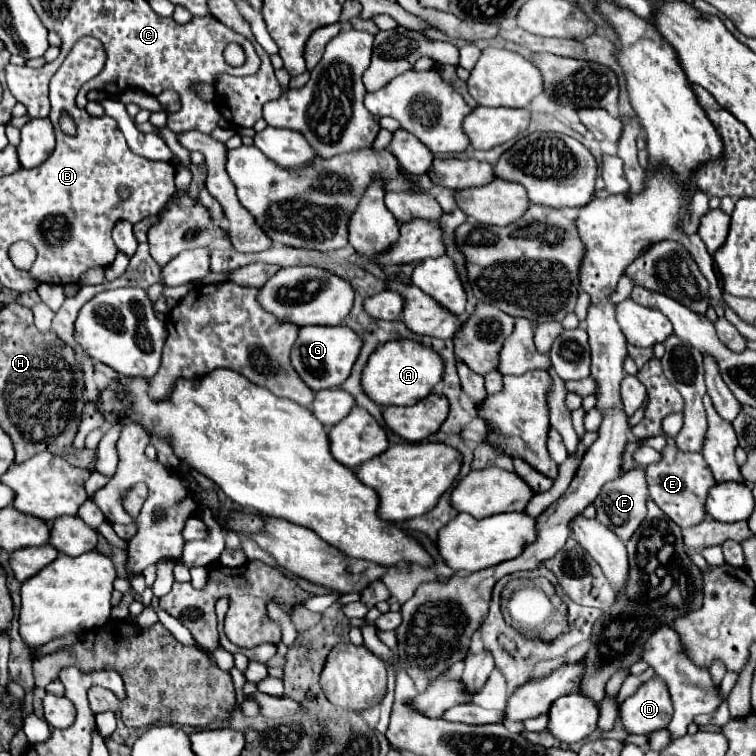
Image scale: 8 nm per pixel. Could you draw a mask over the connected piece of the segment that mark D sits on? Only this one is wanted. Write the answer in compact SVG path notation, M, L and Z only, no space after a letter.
M651 678L619 706L619 720L627 734L651 734L669 724L673 702L661 678Z

